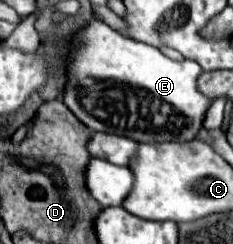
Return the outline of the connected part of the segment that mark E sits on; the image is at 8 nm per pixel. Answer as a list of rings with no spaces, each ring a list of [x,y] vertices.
[[[95,20],[73,40],[69,80],[63,102],[93,132],[117,134],[143,144],[191,142],[203,128],[205,114],[213,102],[209,96],[201,94],[197,86],[197,78],[201,72],[203,70],[195,60],[171,60],[157,48],[127,38],[107,24]]]

